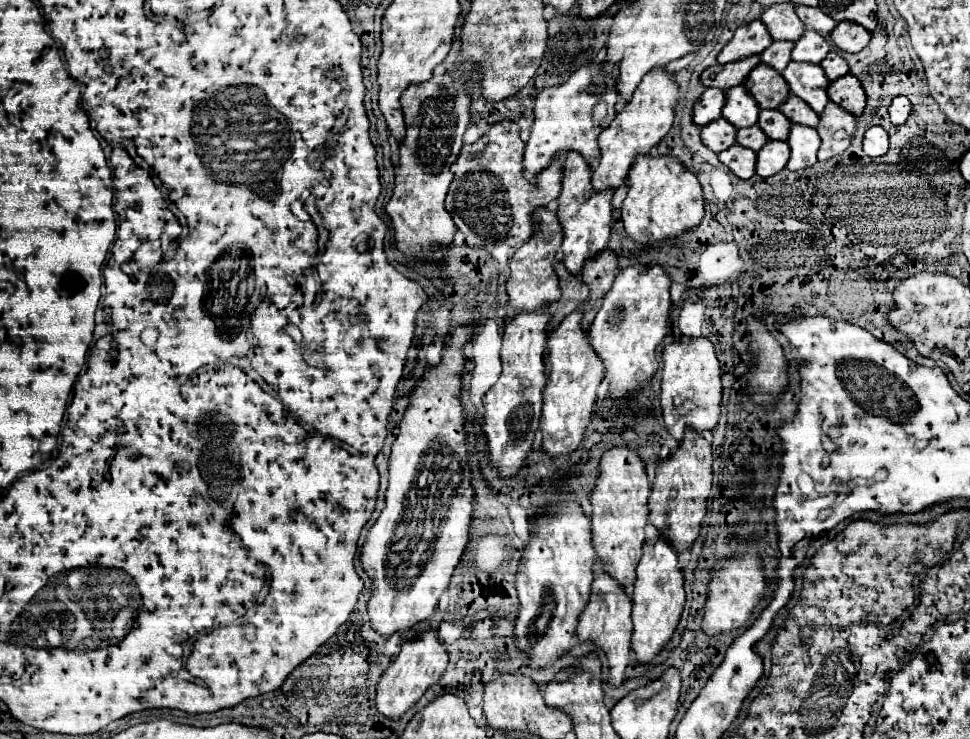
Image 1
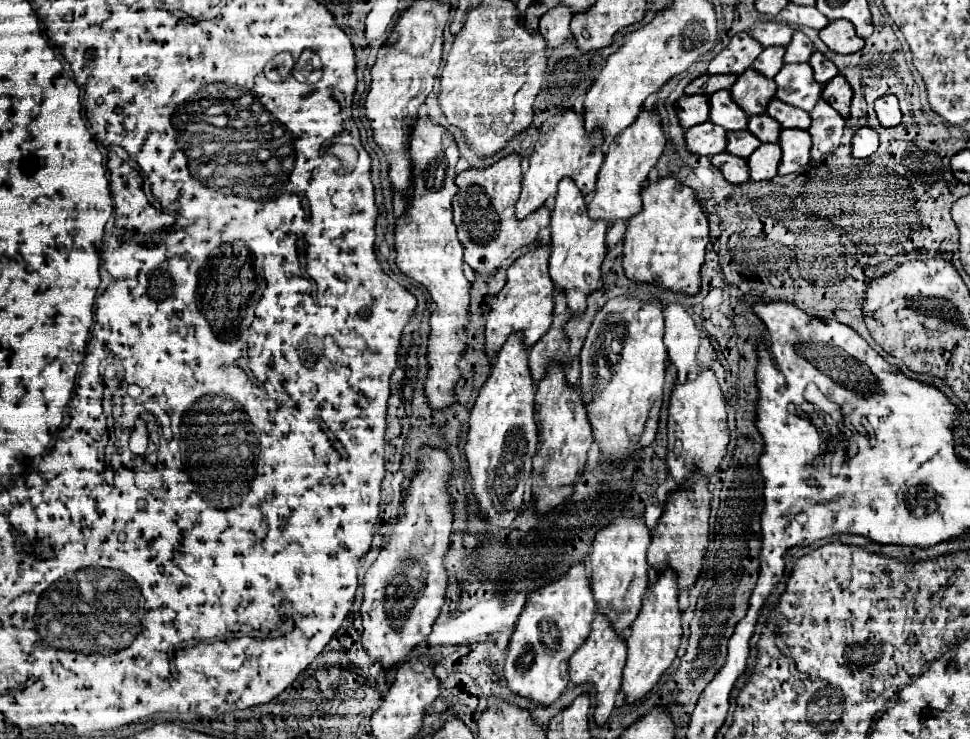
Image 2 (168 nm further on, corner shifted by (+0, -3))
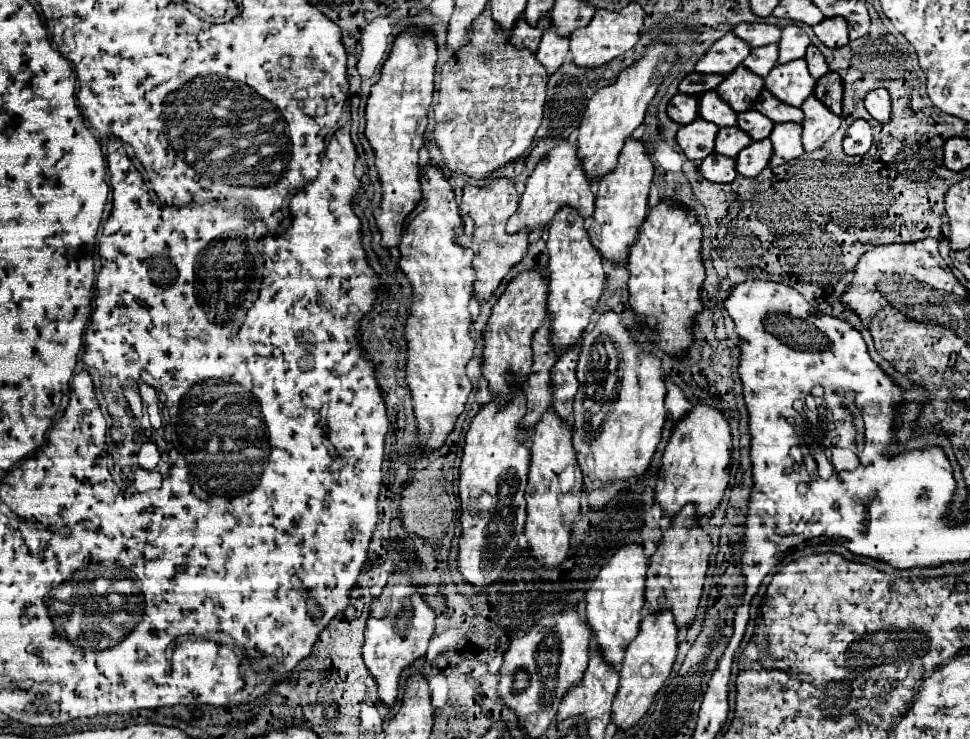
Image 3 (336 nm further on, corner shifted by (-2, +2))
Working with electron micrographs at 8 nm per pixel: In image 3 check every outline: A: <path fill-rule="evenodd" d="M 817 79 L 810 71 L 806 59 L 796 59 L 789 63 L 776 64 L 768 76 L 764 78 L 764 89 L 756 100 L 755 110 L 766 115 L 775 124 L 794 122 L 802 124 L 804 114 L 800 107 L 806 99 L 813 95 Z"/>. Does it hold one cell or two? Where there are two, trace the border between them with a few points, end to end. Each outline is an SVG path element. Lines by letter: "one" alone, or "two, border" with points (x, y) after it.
A: two, border (764, 89), (769, 90), (781, 101), (799, 108)

